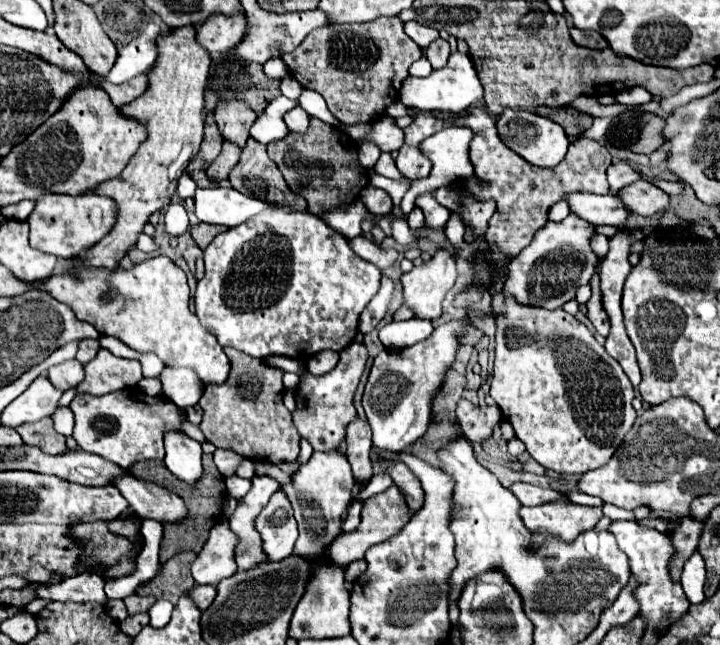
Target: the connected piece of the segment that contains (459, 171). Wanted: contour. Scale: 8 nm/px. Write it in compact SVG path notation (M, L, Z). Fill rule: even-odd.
M448 125L442 131L426 137L422 141L420 151L432 161L432 173L427 178L417 179L412 182L410 189L405 193L400 208L404 214L408 215L414 208L416 196L431 192L439 187L447 186L456 179L470 179L474 177L474 169L470 165L470 141L474 139L474 131L470 127L458 127L458 125Z

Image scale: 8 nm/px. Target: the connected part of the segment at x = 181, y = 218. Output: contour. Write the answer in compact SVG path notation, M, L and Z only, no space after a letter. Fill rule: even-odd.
M184 202L168 205L164 215L164 229L168 237L180 237L190 231L191 225Z

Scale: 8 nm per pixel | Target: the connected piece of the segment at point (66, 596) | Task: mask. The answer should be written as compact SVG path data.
M80 573L52 587L38 587L36 595L42 599L52 599L52 601L62 601L62 603L64 601L76 601L76 603L90 601L90 603L106 605L108 601L104 593L104 579L96 573Z

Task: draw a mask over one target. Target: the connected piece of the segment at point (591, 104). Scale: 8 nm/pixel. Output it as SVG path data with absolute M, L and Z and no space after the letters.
M576 97L570 107L574 107L576 111L582 111L582 113L588 113L592 117L618 117L620 113L626 111L626 105L620 105L620 103L614 103L614 105L602 105L598 101L598 97Z

